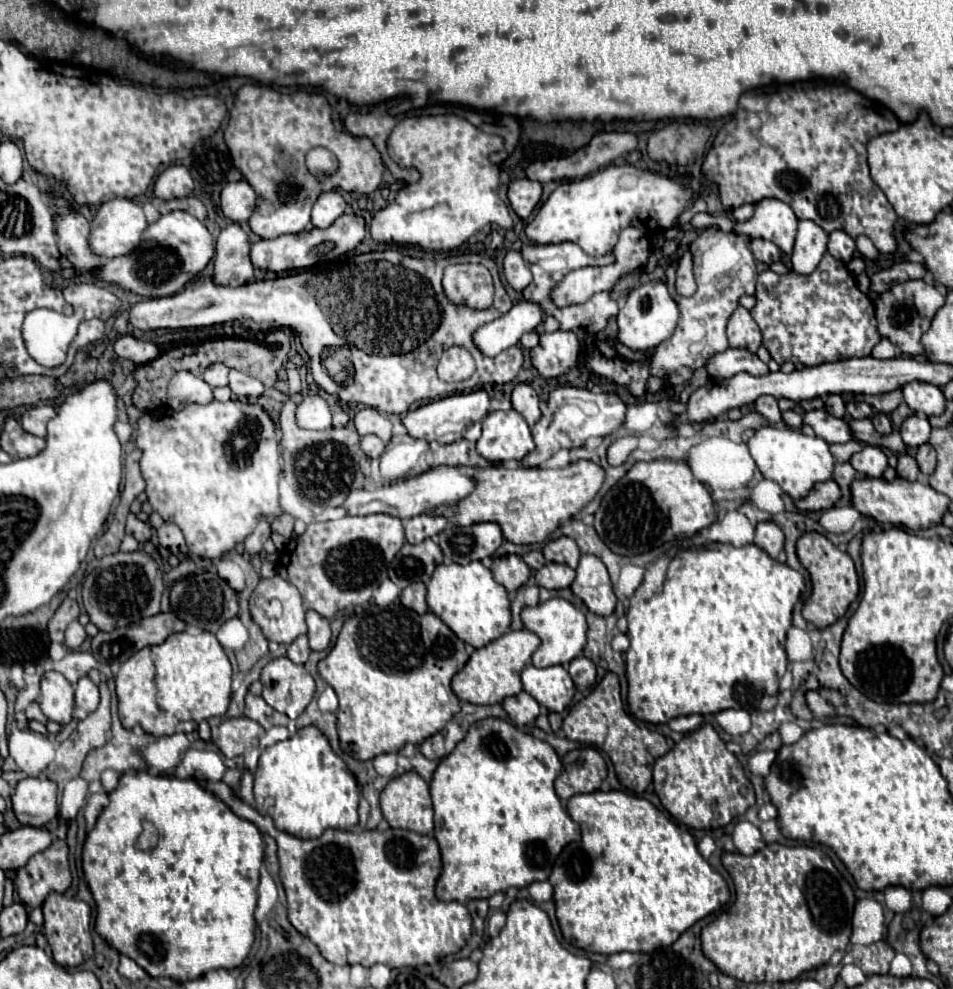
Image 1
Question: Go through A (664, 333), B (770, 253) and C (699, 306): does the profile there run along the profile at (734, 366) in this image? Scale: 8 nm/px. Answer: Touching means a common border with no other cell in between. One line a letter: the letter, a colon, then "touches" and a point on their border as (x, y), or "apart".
A: apart
B: apart
C: touches (716, 354)

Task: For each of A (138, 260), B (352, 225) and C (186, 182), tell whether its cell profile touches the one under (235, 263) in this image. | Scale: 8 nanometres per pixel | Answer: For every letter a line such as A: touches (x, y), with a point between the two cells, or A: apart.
A: touches (215, 248)
B: touches (249, 257)
C: apart

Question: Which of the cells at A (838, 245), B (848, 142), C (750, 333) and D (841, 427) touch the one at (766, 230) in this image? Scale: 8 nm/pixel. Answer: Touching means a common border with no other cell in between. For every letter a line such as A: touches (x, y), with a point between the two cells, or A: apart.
A: apart
B: touches (782, 202)
C: apart
D: apart

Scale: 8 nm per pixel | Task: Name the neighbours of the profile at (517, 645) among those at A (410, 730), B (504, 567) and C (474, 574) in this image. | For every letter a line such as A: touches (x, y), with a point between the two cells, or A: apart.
A: touches (454, 675)
B: apart
C: touches (491, 640)

